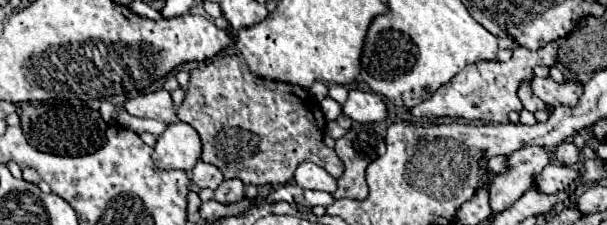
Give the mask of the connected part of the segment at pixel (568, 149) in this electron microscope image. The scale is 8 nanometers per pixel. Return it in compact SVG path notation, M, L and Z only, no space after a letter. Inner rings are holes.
M564 142L556 150L556 160L564 166L576 166L580 162L580 150L572 142Z

